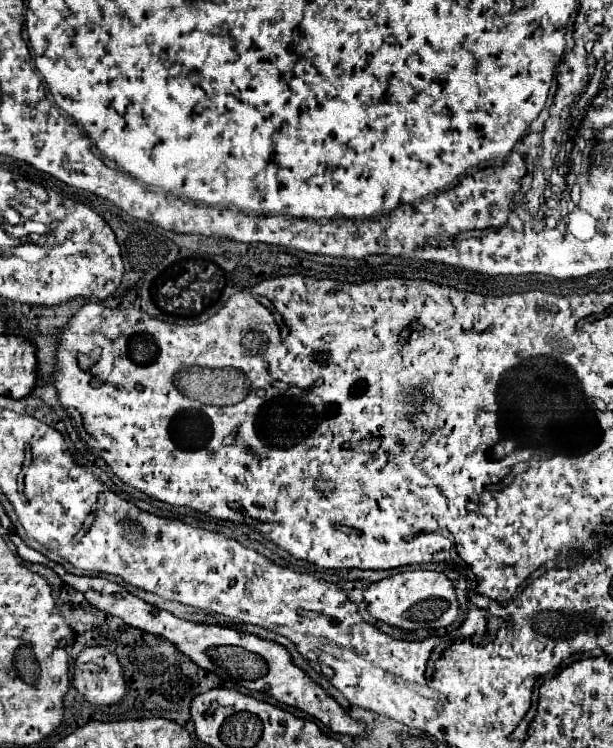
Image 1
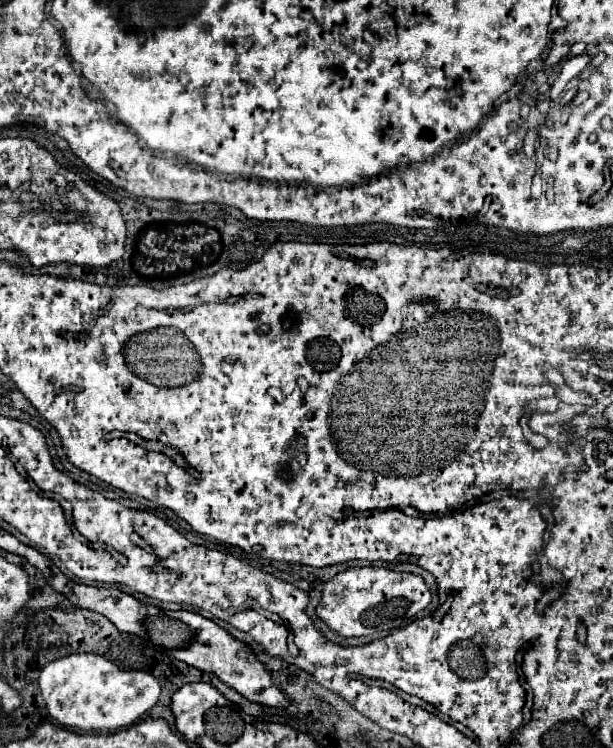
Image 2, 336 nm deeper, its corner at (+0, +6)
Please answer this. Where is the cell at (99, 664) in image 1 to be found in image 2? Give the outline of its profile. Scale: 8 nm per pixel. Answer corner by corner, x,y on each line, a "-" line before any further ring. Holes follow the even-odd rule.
94,653
66,655
48,663
38,683
48,713
58,723
84,731
116,731
128,727
154,707
160,697
160,685
150,673
118,669
112,661

